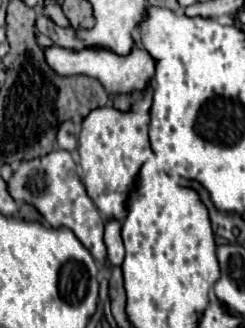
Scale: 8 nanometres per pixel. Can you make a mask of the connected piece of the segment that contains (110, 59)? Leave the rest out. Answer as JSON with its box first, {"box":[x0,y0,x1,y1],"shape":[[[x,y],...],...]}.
{"box":[46,45,152,93],"shape":[[[54,45],[46,49],[46,57],[48,57],[48,65],[52,65],[56,73],[94,77],[104,85],[108,93],[112,93],[112,89],[144,91],[144,87],[152,81],[152,57],[148,57],[148,53],[144,53],[144,49],[140,47],[132,49],[128,57],[116,57],[116,53],[108,53],[108,49],[84,49],[84,53],[68,53],[68,49],[60,49]]]}

